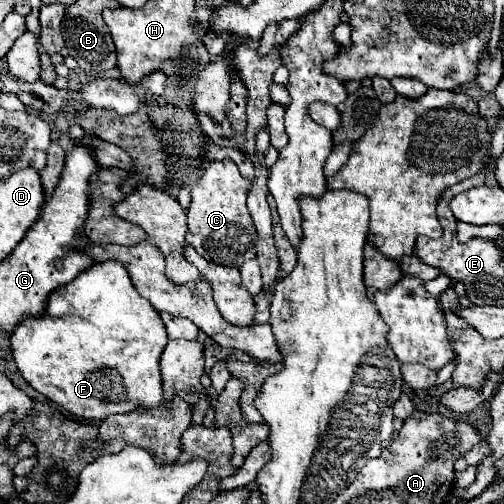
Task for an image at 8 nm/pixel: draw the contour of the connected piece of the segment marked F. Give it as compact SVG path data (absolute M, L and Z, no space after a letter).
M116 260L92 264L70 284L54 290L44 316L24 320L10 342L22 378L48 400L86 422L102 422L112 414L128 414L138 408L150 410L162 404L158 360L168 344L168 334L160 314L136 292L126 268Z

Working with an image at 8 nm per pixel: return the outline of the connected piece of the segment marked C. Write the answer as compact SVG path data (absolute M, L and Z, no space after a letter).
M230 158L220 162L210 162L202 180L192 184L192 202L188 208L188 232L186 242L196 248L196 252L216 264L240 268L246 260L256 258L256 228L246 208L246 196L250 190L250 180L246 180Z

